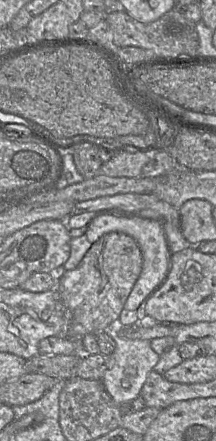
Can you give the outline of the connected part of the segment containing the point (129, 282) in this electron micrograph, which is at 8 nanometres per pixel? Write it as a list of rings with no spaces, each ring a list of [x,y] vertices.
[[[110,232],[92,243],[79,265],[66,270],[55,288],[68,310],[68,338],[82,338],[88,333],[97,334],[111,328],[124,309],[142,267],[141,249],[135,239],[125,233]]]

